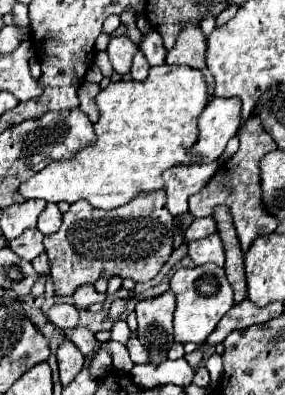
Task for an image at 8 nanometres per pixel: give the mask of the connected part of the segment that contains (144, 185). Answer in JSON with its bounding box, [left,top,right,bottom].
[20,65,208,209]

